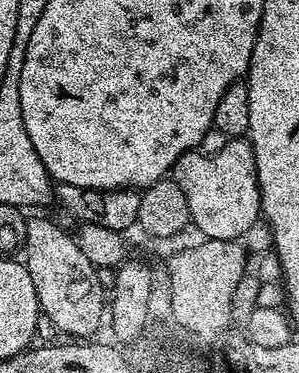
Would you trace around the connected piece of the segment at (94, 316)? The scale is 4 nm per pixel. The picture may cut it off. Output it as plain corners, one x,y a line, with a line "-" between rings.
31,215
26,228
26,240
22,251
22,258
33,281
35,295
38,296
39,306
43,317
48,319
62,332
70,334
72,338
90,338
103,325
106,314
106,290
98,276
99,269
90,263
83,255
75,237
68,234
56,223
42,216

